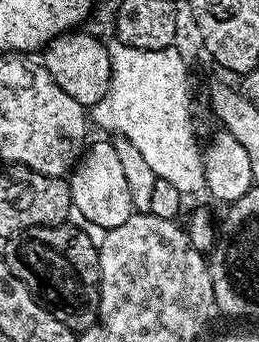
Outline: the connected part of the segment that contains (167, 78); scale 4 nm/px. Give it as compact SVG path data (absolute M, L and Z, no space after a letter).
M114 45L109 51L109 59L113 65L113 79L109 91L92 107L91 118L105 130L114 130L114 135L126 138L139 153L151 172L157 178L167 180L175 188L179 188L182 196L202 193L205 190L205 160L202 147L197 147L193 136L193 114L189 111L189 70L185 67L185 58L177 48L167 50L140 50L130 46Z

